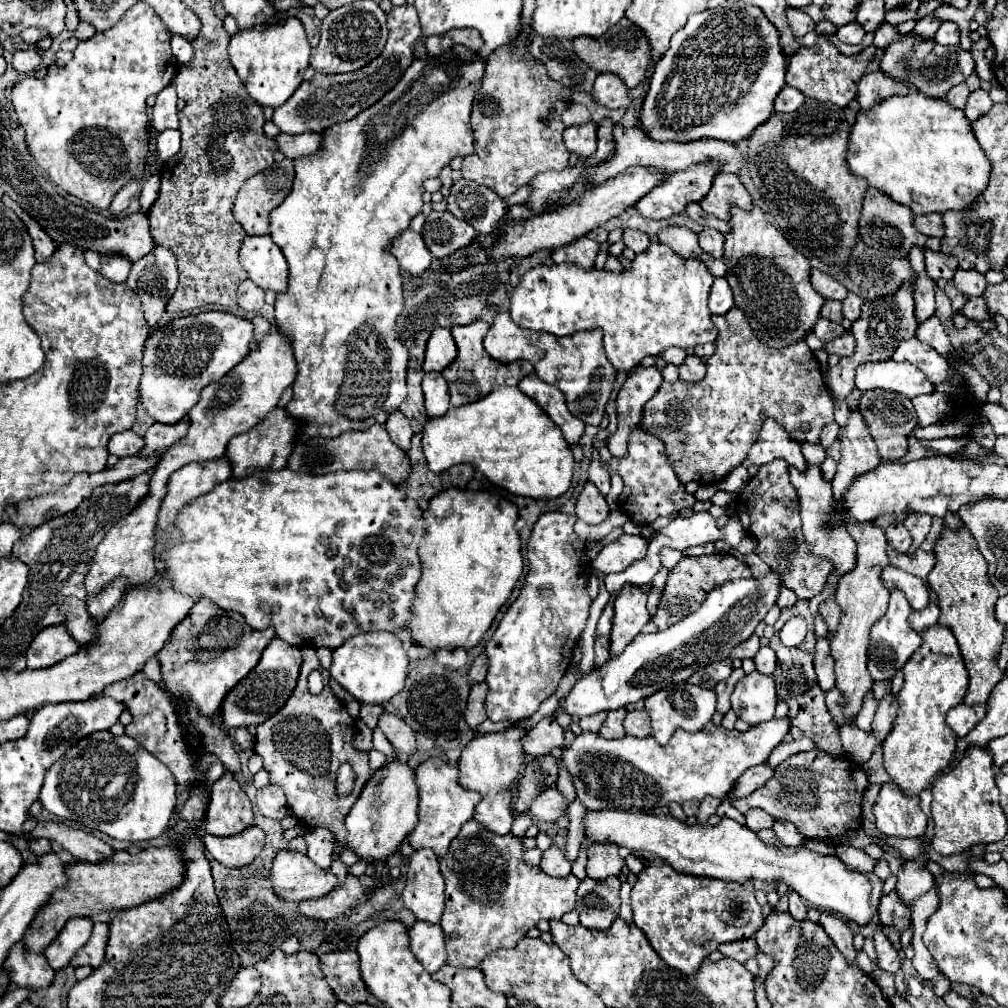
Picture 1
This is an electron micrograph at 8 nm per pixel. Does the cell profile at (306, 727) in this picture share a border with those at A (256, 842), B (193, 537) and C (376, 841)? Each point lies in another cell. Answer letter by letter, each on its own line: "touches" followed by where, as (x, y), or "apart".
A: apart
B: touches (310, 646)
C: touches (351, 808)

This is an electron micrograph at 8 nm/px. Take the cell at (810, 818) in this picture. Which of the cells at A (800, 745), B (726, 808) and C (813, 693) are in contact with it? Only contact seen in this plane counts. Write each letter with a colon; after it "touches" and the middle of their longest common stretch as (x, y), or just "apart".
A: touches (792, 755)
B: touches (737, 809)
C: touches (828, 753)

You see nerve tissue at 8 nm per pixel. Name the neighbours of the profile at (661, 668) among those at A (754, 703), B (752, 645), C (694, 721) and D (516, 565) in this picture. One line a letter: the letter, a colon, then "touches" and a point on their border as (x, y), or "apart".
A: apart
B: touches (740, 643)
C: touches (664, 687)
D: apart

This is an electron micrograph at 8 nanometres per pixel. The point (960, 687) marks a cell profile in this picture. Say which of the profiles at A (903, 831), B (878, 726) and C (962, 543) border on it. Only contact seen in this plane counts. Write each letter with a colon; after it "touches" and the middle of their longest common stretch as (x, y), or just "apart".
A: touches (902, 789)
B: touches (893, 720)
C: touches (961, 655)

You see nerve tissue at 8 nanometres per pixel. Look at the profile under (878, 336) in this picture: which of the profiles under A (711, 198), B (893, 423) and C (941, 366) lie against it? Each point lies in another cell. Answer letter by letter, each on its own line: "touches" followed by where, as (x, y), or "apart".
A: apart
B: apart
C: touches (898, 345)

